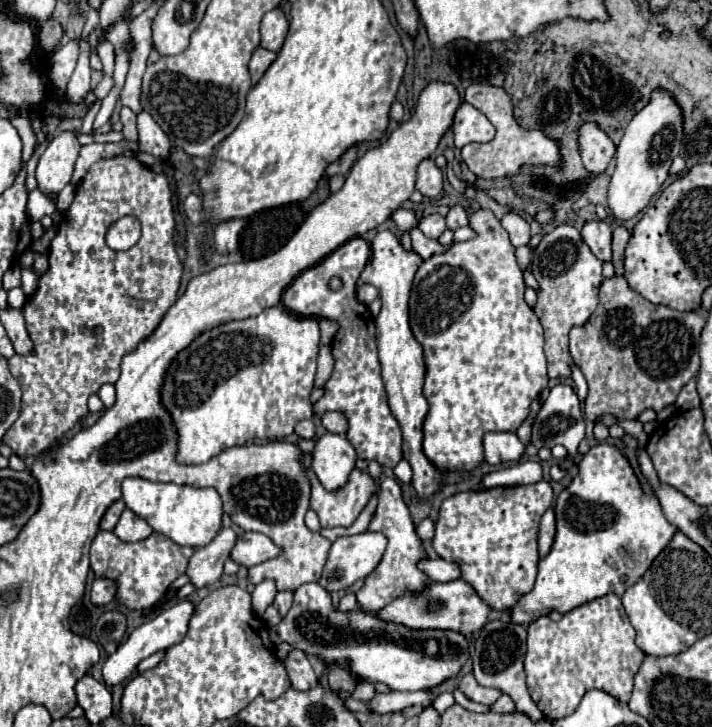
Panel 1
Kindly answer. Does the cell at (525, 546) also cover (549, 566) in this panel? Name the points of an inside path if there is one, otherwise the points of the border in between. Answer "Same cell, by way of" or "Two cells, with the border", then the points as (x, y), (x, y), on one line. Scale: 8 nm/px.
Two cells, with the border (510, 610), (522, 595), (526, 595), (526, 593), (529, 593), (534, 588), (539, 558)

